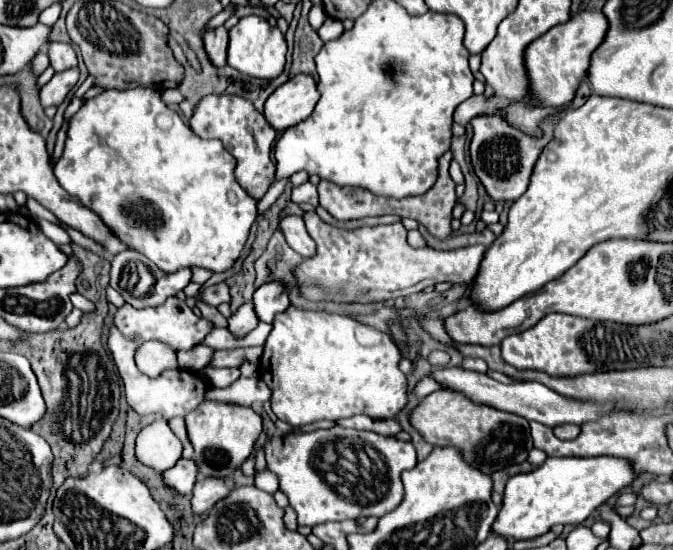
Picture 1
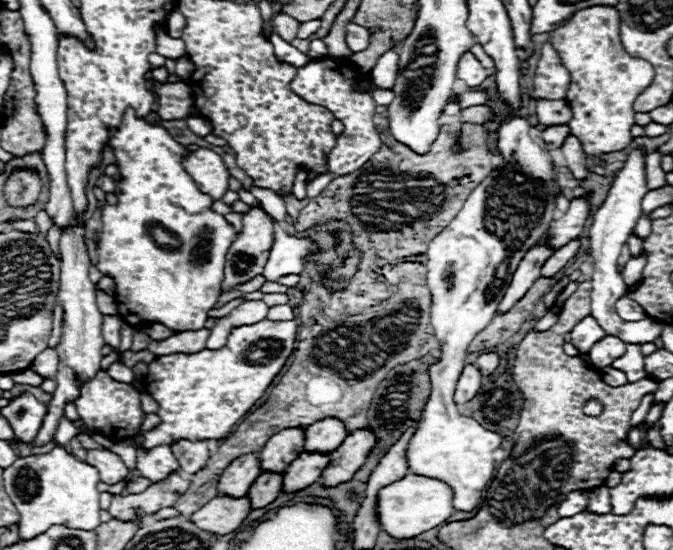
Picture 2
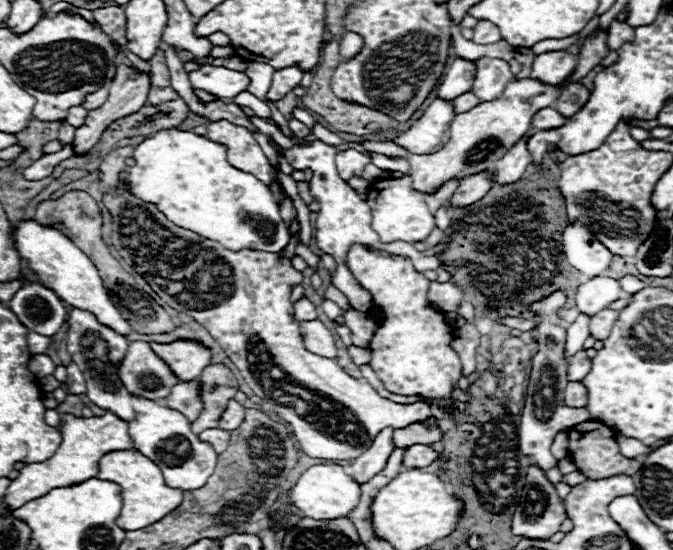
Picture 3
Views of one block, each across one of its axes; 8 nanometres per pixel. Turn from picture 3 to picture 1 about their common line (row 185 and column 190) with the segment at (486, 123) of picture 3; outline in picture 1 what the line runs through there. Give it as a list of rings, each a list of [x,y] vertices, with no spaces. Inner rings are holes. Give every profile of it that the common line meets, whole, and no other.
[[[202,402],[184,420],[194,446],[194,462],[202,478],[230,478],[250,458],[262,432],[262,418],[248,406]]]

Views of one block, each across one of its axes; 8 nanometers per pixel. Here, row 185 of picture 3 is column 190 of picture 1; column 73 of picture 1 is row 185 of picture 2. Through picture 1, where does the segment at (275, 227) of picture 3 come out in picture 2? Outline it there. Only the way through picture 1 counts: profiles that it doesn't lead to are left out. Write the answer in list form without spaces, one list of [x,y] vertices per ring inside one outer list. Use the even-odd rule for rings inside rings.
[[[128,110],[126,116],[124,116],[124,120],[122,120],[120,130],[118,130],[116,136],[110,140],[110,146],[112,146],[112,150],[114,150],[114,156],[116,156],[116,160],[118,160],[118,170],[120,170],[120,174],[124,176],[124,180],[116,182],[116,188],[120,190],[120,194],[116,194],[116,196],[118,196],[118,204],[116,204],[116,206],[110,206],[110,204],[104,204],[104,206],[102,206],[102,224],[104,224],[104,230],[102,230],[102,242],[100,242],[100,252],[98,252],[98,268],[100,268],[102,274],[110,274],[110,276],[114,278],[114,282],[116,282],[116,294],[114,294],[114,296],[116,296],[116,302],[118,302],[118,314],[120,314],[120,316],[124,318],[124,322],[130,324],[130,326],[144,326],[144,322],[160,322],[160,324],[164,324],[166,328],[170,328],[172,332],[186,332],[186,330],[200,330],[200,328],[204,328],[206,318],[208,318],[208,312],[214,308],[214,304],[218,302],[218,296],[222,294],[226,252],[228,252],[228,246],[234,242],[234,234],[236,234],[234,226],[228,224],[222,214],[216,214],[216,212],[210,210],[210,204],[212,204],[214,200],[212,200],[208,194],[202,194],[202,192],[196,188],[192,176],[190,176],[190,174],[184,170],[184,166],[182,166],[182,156],[188,154],[188,150],[186,150],[184,146],[180,146],[160,124],[150,126],[150,124],[146,124],[144,120],[138,120],[132,110]],[[156,230],[174,234],[174,236],[168,236],[168,240],[170,240],[172,244],[170,244],[170,246],[168,246],[168,244],[158,244],[158,242],[156,242],[156,240],[158,240],[158,238],[156,238]]]

